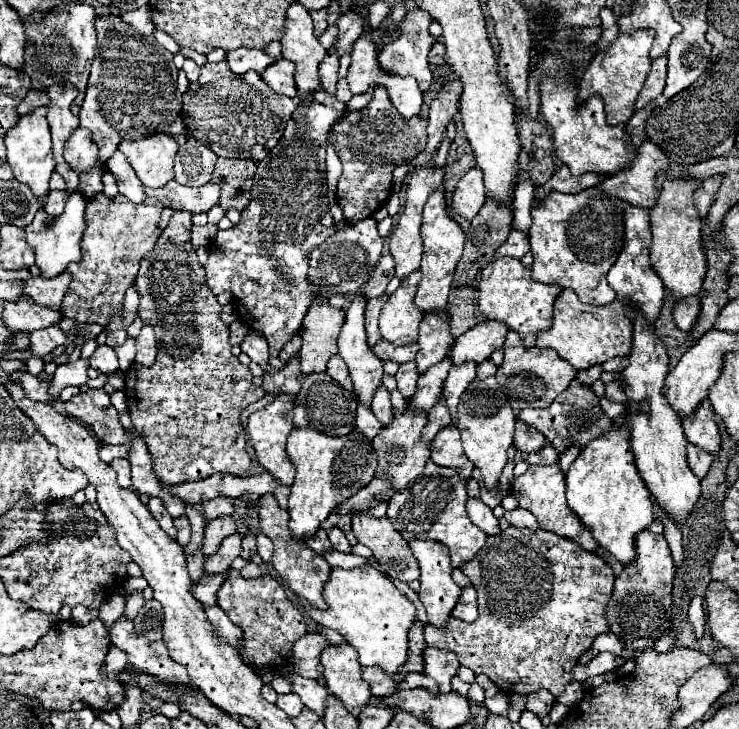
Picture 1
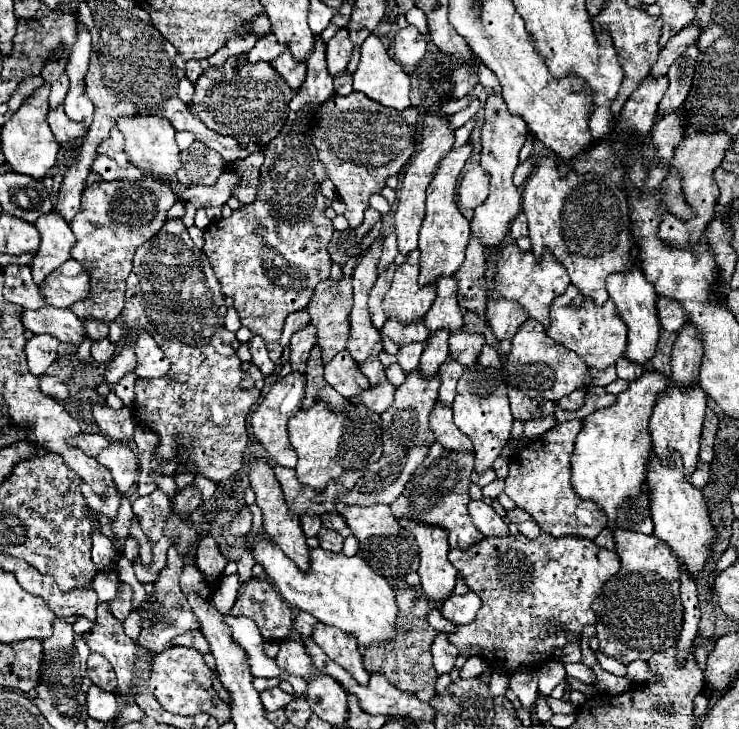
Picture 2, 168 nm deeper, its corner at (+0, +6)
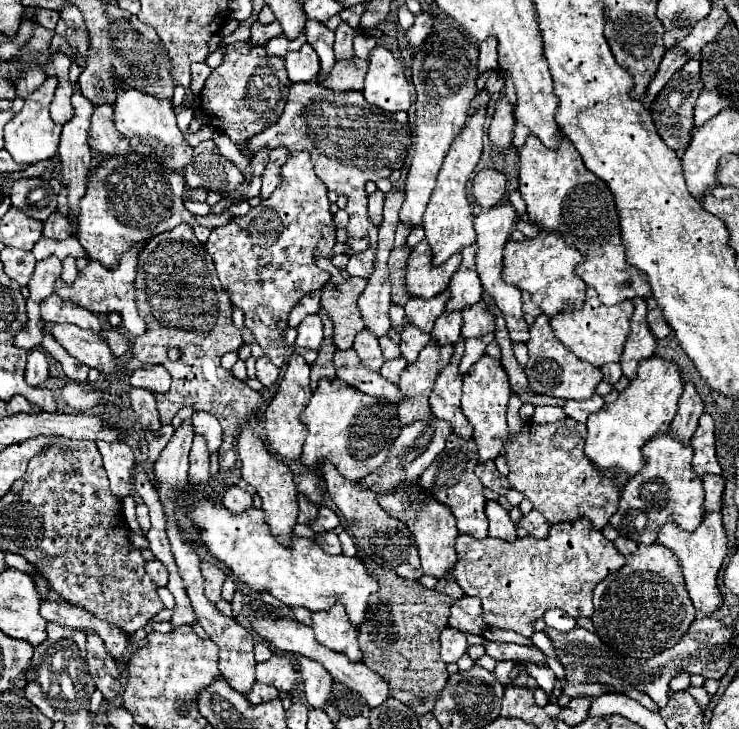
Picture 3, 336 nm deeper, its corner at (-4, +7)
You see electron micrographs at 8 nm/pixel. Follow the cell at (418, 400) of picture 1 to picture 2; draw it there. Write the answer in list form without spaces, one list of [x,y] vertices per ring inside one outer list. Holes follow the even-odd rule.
[[[439,329],[439,333],[435,333],[435,337],[427,339],[425,351],[421,355],[421,373],[425,377],[433,377],[441,363],[447,359],[449,355],[449,329]]]

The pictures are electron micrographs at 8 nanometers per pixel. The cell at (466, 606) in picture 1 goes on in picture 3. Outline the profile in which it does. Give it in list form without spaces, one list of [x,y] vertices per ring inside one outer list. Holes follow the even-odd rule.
[[[463,596],[455,600],[451,606],[451,614],[449,614],[449,626],[461,632],[483,634],[487,630],[487,624],[483,622],[481,600],[471,598],[471,596]]]

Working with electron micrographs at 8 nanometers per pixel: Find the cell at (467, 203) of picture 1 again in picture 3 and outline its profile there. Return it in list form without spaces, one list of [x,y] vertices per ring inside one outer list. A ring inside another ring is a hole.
[[[483,168],[471,180],[469,194],[475,204],[479,204],[481,208],[487,210],[487,208],[493,208],[495,204],[499,204],[499,200],[505,194],[505,188],[507,188],[505,174],[491,170],[491,168]]]

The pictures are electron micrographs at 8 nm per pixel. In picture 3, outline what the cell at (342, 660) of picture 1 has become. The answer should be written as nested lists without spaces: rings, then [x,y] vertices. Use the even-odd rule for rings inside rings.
[[[341,604],[327,612],[313,614],[313,628],[317,640],[335,652],[345,654],[353,664],[361,662],[361,650],[357,644],[357,630],[351,626],[347,612]]]

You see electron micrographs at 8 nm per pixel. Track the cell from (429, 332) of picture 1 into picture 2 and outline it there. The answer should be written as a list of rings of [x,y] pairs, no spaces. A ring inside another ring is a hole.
[[[443,277],[443,281],[437,281],[437,299],[425,315],[425,325],[431,333],[443,327],[449,327],[451,331],[459,331],[459,327],[463,327],[463,315],[453,277]]]

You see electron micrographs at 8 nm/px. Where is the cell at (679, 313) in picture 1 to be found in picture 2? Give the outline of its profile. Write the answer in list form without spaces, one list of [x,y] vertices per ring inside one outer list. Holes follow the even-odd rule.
[[[665,297],[657,299],[657,317],[659,317],[661,327],[667,329],[669,333],[679,331],[685,323],[685,313],[683,313],[681,305],[677,301],[671,301]]]

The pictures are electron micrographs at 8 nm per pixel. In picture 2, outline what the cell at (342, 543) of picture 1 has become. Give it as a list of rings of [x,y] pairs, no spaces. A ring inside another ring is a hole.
[[[321,527],[321,529],[319,529],[317,539],[319,539],[319,547],[321,547],[321,549],[327,549],[327,551],[339,553],[341,547],[343,547],[343,537],[341,537],[337,531],[331,531],[331,529],[327,529],[327,527]]]

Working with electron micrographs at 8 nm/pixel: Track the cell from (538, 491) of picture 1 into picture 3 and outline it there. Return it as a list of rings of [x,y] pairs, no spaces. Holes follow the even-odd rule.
[[[565,418],[555,424],[533,424],[525,420],[523,432],[503,446],[509,464],[509,484],[533,502],[549,524],[575,522],[579,518],[591,520],[597,530],[609,524],[609,518],[617,512],[619,488],[611,488],[607,480],[599,480],[593,464],[583,456],[585,424]]]

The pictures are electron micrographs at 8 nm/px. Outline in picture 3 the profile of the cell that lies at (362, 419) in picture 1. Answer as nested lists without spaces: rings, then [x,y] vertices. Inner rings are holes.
[[[403,358],[393,360],[393,362],[385,362],[383,368],[381,368],[381,376],[383,376],[385,380],[393,382],[393,384],[399,384],[399,376],[401,376],[401,372],[405,370],[405,366],[407,366],[407,362],[405,362]]]

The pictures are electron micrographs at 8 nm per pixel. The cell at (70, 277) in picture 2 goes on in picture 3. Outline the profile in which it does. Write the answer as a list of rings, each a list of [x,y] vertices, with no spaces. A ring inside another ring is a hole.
[[[139,244],[135,250],[123,254],[123,262],[119,262],[119,266],[115,270],[105,270],[99,262],[89,262],[75,278],[73,284],[63,282],[61,278],[55,284],[55,292],[63,298],[63,300],[71,300],[95,314],[101,312],[119,312],[123,318],[125,328],[129,330],[129,334],[139,336],[145,332],[145,322],[141,320],[141,316],[137,314],[137,306],[135,306],[135,292],[133,292],[133,280],[135,280],[135,270],[137,270],[137,254],[143,248],[143,244]]]

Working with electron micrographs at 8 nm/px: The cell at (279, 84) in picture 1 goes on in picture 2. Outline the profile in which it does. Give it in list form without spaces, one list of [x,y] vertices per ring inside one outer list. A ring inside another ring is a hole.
[[[289,51],[281,53],[275,61],[271,61],[271,65],[279,71],[279,75],[289,83],[293,91],[297,91],[305,81],[305,71],[307,71],[305,61],[295,61]]]

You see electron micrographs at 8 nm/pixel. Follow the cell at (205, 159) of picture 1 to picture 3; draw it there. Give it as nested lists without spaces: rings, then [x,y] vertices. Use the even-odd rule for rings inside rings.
[[[203,140],[193,148],[193,158],[183,176],[191,190],[203,188],[207,192],[231,192],[243,180],[241,170],[219,152],[213,140]]]

